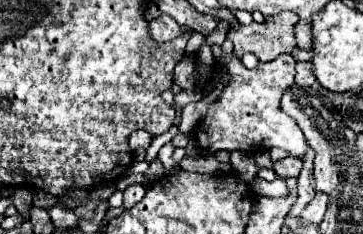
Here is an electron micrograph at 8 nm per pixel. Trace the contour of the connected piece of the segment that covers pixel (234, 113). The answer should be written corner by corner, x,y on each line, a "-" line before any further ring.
222,54
222,62
228,66
230,84
222,90
218,100
208,108
206,118
194,130
192,138
198,142
198,146
208,154
218,150
242,150
248,154
260,154
278,146
288,150
292,156
304,158
308,150
304,134
298,124
280,110
282,92
294,84
296,60
290,54
280,54
272,62
264,62
254,70
248,70
234,54

